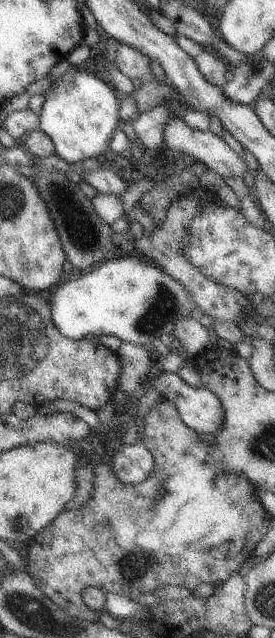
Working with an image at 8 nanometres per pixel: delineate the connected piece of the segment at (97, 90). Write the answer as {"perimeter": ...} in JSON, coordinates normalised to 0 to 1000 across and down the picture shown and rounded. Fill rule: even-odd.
{"perimeter":[[[265,110],[207,125],[160,154],[138,179],[142,201],[196,224],[200,241],[251,255],[280,255],[342,246],[360,249],[396,230],[429,199],[436,158],[389,127],[316,111]]]}

